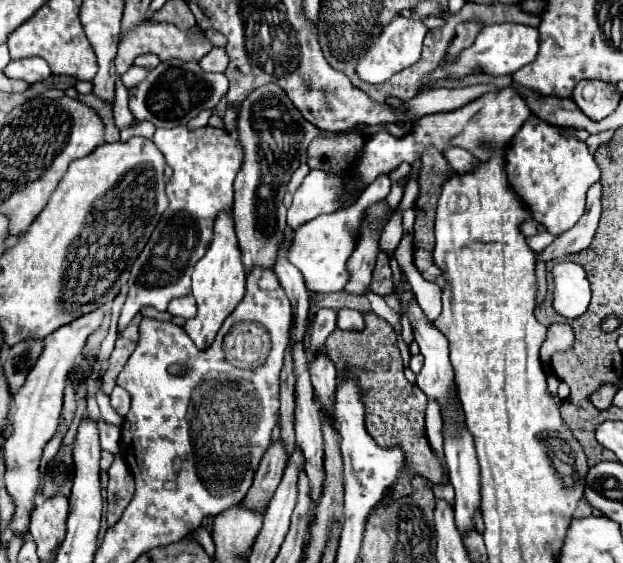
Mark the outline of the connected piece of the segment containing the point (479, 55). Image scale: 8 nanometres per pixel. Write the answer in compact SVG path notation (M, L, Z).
M520 23L488 25L476 37L474 45L460 53L460 59L456 63L446 65L446 67L440 65L428 79L422 81L422 85L428 85L436 79L460 79L464 75L470 75L476 67L480 67L484 73L490 73L490 75L512 75L520 67L532 63L538 57L538 49L540 49L540 33L536 27L520 25Z

